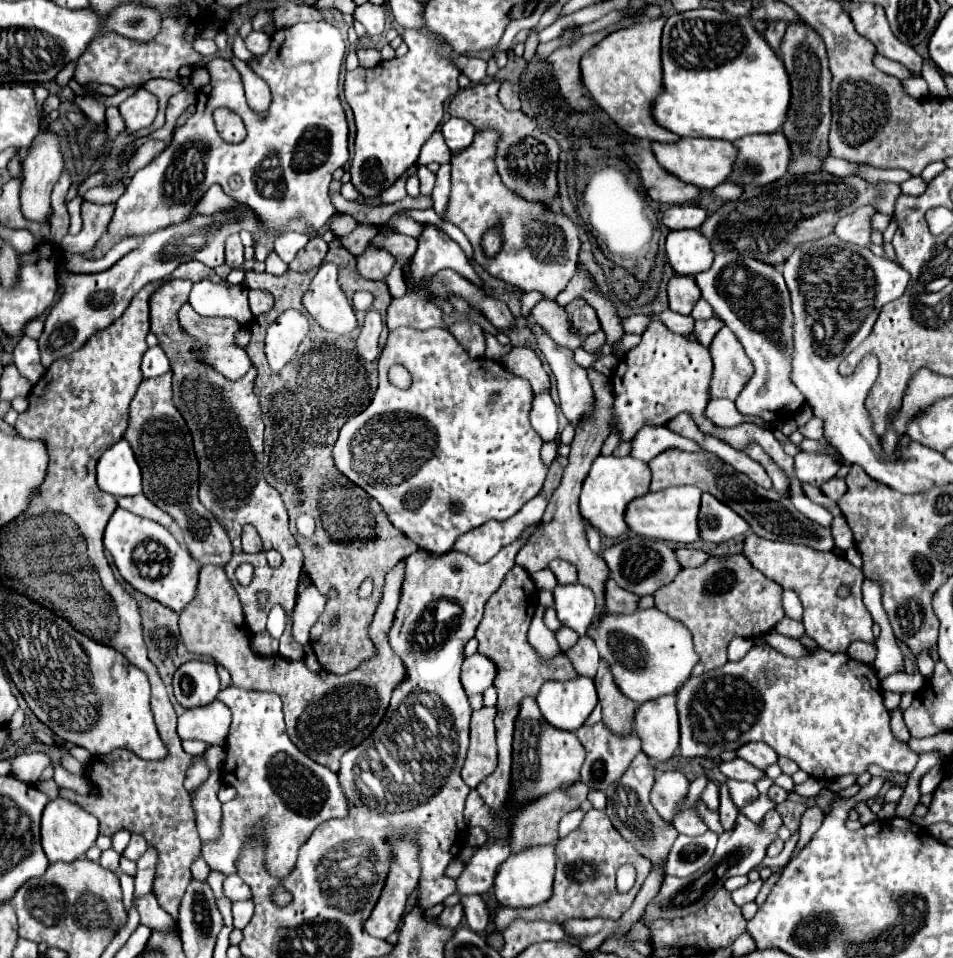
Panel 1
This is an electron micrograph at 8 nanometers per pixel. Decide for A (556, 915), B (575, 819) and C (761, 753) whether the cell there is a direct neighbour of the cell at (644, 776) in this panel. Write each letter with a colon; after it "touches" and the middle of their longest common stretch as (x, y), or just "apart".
A: touches (627, 839)
B: apart
C: apart

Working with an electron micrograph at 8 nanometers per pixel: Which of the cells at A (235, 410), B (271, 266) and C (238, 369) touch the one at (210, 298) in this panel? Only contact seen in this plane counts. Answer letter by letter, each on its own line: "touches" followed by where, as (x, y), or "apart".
A: touches (189, 293)
B: apart
C: touches (214, 316)

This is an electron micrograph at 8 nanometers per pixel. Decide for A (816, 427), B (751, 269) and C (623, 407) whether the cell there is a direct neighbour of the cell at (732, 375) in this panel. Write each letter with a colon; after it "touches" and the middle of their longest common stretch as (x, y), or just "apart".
A: apart
B: touches (746, 355)
C: touches (712, 371)

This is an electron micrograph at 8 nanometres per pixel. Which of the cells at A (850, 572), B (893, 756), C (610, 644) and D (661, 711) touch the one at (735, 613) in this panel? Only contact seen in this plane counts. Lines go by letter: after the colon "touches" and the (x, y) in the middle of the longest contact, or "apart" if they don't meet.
A: touches (761, 571)
B: touches (709, 670)
C: touches (687, 628)
D: apart

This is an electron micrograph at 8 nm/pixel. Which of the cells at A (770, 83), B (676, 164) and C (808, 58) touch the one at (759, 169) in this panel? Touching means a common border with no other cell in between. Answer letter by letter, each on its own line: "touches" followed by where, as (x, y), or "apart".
A: touches (757, 134)
B: touches (735, 160)
C: touches (791, 148)

